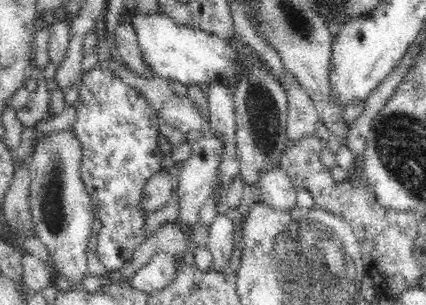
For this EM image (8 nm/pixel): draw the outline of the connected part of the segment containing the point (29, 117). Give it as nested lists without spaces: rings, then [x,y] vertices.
[[[43,66],[38,67],[36,75],[39,78],[39,86],[31,92],[29,101],[23,107],[16,109],[16,118],[23,127],[33,127],[39,121],[47,121],[51,117],[51,107],[49,107],[51,90],[47,88]]]

